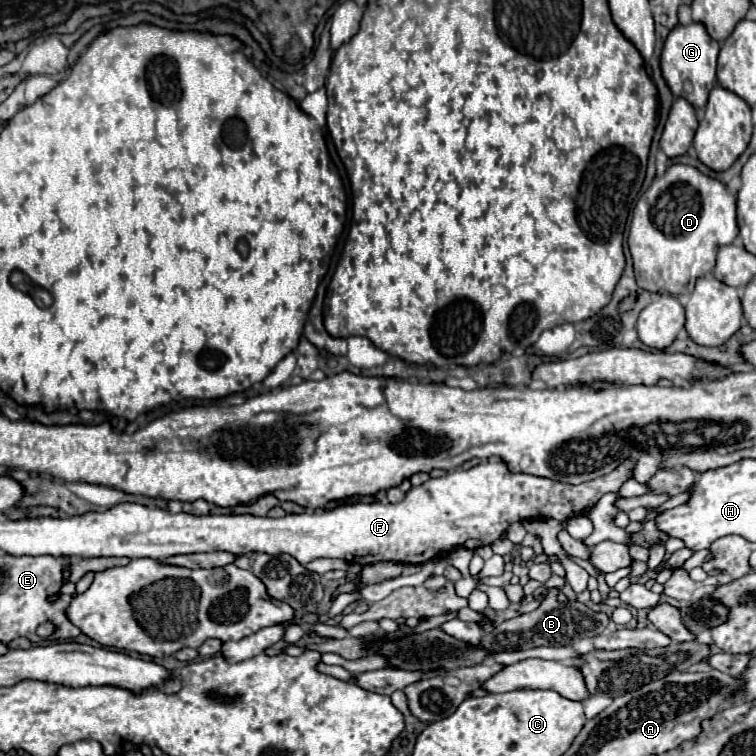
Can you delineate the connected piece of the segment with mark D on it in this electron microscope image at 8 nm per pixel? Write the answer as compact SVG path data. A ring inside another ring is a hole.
M674 164L666 170L664 176L654 178L652 186L640 196L632 226L628 234L628 248L634 260L634 274L640 288L648 292L668 292L672 296L682 296L682 288L688 288L688 292L694 288L696 280L710 274L714 270L716 252L720 246L732 244L738 236L736 226L736 198L728 194L726 186L718 180L712 180L704 174L700 174L692 166Z

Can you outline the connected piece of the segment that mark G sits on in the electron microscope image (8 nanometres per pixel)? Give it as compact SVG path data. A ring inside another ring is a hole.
M692 22L688 26L682 26L682 24L676 26L676 30L672 30L664 42L664 50L662 50L662 58L660 58L662 76L664 76L666 84L670 86L672 94L678 98L682 96L696 110L704 108L704 104L708 102L708 92L716 86L718 50L720 50L720 44L708 36L708 32L702 24L696 24L696 22ZM684 82L692 84L690 92L684 90Z

